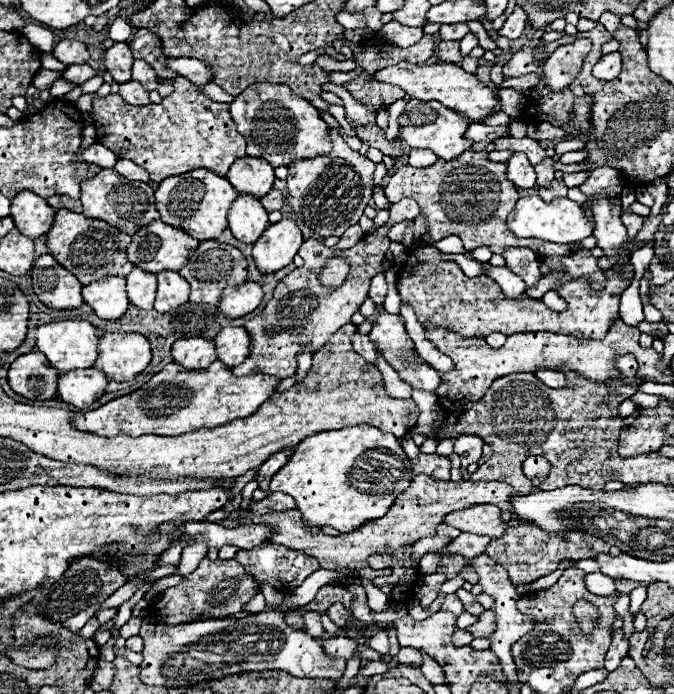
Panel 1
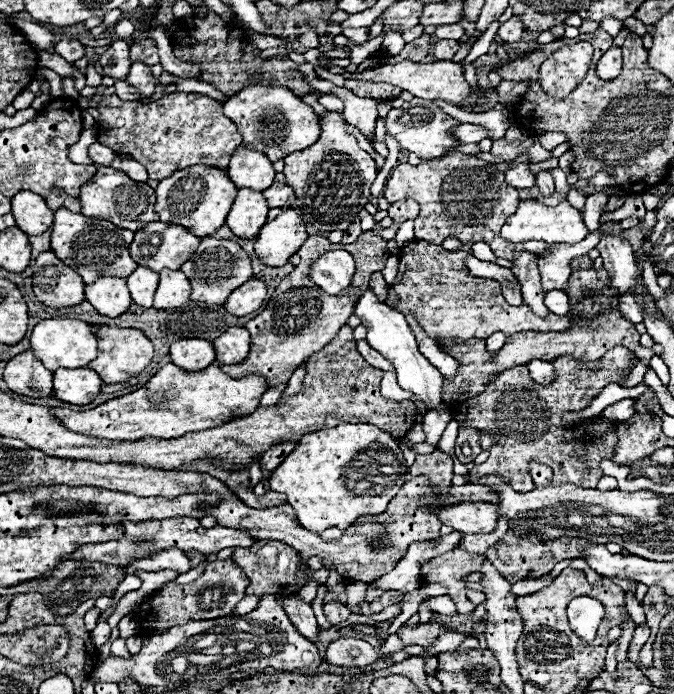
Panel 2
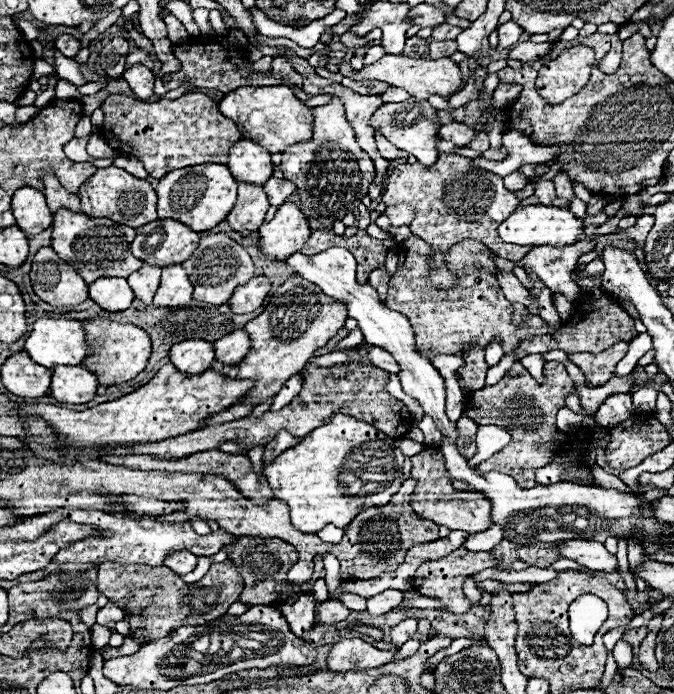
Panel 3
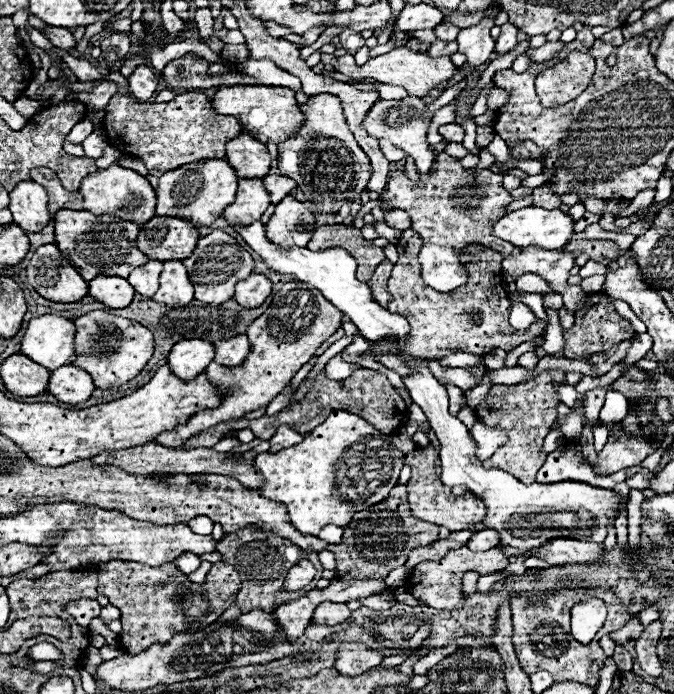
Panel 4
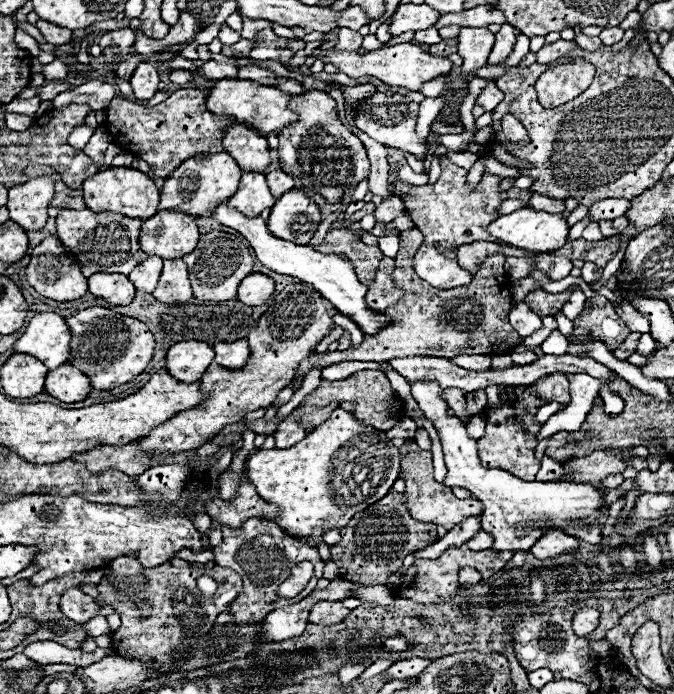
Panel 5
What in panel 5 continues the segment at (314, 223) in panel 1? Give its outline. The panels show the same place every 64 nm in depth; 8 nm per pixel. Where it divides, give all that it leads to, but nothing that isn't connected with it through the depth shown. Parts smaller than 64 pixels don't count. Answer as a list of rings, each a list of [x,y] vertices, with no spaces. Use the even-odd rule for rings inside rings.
[[[310,90],[300,96],[292,96],[290,108],[300,114],[300,120],[286,126],[280,132],[280,168],[286,174],[298,178],[300,188],[312,196],[322,198],[326,204],[338,204],[348,186],[358,186],[370,174],[370,162],[362,142],[342,124],[338,116],[336,100],[322,90]]]

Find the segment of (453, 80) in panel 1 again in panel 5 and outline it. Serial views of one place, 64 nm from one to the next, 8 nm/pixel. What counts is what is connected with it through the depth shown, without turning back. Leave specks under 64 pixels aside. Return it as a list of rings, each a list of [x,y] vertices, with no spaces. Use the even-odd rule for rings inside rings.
[[[406,42],[406,44],[396,44],[384,50],[372,50],[366,56],[360,56],[358,52],[328,52],[324,48],[316,48],[314,56],[320,58],[324,64],[334,64],[340,72],[348,74],[350,78],[360,78],[360,76],[376,76],[378,80],[390,84],[390,86],[402,86],[408,88],[410,92],[418,92],[424,82],[430,82],[434,78],[440,78],[452,70],[452,62],[448,58],[432,56],[424,52],[420,46]]]

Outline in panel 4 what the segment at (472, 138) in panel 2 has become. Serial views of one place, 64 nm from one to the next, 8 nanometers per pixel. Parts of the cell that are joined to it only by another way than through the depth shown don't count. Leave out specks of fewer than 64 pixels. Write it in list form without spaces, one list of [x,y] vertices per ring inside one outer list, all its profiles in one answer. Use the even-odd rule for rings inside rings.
[[[444,124],[438,128],[438,132],[444,136],[444,140],[448,142],[456,142],[456,144],[462,144],[464,140],[464,128],[460,124]]]

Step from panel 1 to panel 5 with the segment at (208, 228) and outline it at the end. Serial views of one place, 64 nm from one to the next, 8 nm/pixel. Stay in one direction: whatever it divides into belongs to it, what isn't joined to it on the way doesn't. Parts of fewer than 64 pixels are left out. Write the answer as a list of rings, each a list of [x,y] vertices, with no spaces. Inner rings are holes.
[[[210,154],[210,156],[198,156],[182,162],[174,174],[166,176],[164,186],[160,190],[160,206],[158,210],[172,210],[172,212],[184,212],[198,218],[210,218],[218,204],[228,202],[230,194],[236,194],[238,182],[240,182],[242,170],[238,164],[226,154]]]

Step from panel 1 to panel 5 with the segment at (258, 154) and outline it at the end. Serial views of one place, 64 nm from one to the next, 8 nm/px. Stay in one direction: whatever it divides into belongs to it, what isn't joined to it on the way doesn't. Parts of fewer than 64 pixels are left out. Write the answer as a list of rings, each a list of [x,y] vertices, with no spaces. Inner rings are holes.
[[[226,78],[218,80],[214,84],[214,88],[210,90],[210,96],[206,98],[206,106],[210,112],[236,116],[238,122],[250,126],[264,138],[268,138],[270,134],[278,136],[282,132],[282,128],[286,128],[288,124],[292,124],[300,118],[294,110],[288,108],[288,102],[290,102],[290,94],[282,92],[274,86],[262,86],[252,80],[226,80]]]

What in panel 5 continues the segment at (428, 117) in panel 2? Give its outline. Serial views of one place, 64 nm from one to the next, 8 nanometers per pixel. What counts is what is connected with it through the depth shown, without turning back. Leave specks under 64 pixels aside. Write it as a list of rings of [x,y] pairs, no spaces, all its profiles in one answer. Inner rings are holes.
[[[374,92],[372,98],[368,98],[358,110],[356,110],[356,126],[362,128],[370,138],[384,146],[402,148],[410,154],[414,154],[420,160],[426,160],[426,140],[416,134],[416,118],[418,118],[420,104],[414,102],[410,96],[386,96],[382,92]]]

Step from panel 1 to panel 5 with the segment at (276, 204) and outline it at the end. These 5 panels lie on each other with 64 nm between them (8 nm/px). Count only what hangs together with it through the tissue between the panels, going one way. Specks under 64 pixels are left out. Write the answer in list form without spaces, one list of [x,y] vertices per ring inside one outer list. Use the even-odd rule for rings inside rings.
[[[274,170],[274,172],[266,174],[266,182],[268,182],[274,198],[278,198],[280,194],[286,194],[286,190],[294,188],[294,178],[290,174],[284,174],[282,170]]]

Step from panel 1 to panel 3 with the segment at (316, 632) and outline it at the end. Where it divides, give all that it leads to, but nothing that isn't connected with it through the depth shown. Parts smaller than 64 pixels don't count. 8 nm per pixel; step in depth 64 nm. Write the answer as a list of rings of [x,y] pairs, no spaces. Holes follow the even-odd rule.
[[[300,594],[300,596],[288,598],[280,606],[280,610],[286,616],[286,620],[288,620],[290,628],[294,630],[294,634],[298,634],[300,638],[304,634],[308,634],[314,628],[314,624],[316,624],[316,616],[314,616],[314,596]]]

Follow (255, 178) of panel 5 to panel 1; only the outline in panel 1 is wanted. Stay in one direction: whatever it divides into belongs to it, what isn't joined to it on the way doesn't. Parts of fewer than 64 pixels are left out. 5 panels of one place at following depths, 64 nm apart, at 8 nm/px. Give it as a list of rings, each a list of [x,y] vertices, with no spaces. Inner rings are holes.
[[[242,194],[228,212],[228,224],[234,238],[238,238],[244,244],[254,244],[270,222],[268,212],[262,208],[260,200]]]

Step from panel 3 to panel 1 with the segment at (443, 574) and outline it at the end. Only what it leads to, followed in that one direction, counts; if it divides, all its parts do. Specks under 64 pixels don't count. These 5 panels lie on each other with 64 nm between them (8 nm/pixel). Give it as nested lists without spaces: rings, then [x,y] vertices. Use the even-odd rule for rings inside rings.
[[[442,556],[442,562],[440,562],[438,572],[446,572],[446,578],[454,578],[454,576],[460,574],[460,570],[466,564],[470,564],[470,562],[464,556]],[[458,590],[458,592],[456,592],[456,596],[462,600],[464,608],[466,608],[470,614],[482,614],[482,612],[484,612],[484,608],[476,602],[474,594],[470,594],[468,590]]]

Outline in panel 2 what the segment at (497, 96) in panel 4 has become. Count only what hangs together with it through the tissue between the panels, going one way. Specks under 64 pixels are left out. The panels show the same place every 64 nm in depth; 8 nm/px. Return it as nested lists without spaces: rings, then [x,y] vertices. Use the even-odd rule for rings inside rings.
[[[502,80],[498,86],[498,98],[500,98],[500,104],[506,106],[506,102],[514,96],[524,96],[526,90],[528,90],[528,82],[512,82],[512,80]]]

